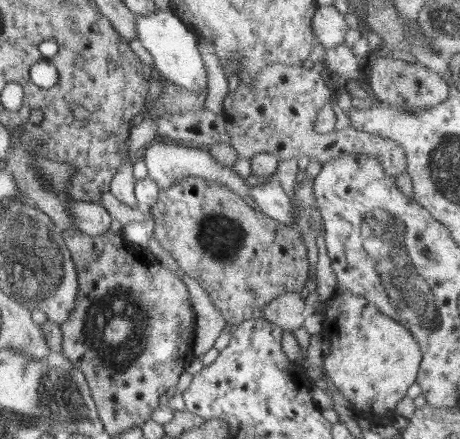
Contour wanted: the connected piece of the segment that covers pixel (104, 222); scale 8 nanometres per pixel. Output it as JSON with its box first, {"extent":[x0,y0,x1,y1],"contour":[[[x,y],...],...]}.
{"extent":[68,201,112,235],"contour":[[[68,201],[68,212],[70,212],[70,216],[75,217],[75,228],[82,231],[83,234],[100,235],[110,228],[112,216],[100,202]]]}

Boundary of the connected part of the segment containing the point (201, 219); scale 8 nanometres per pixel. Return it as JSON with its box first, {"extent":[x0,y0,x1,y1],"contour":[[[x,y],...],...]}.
{"extent":[151,177,310,326],"contour":[[[188,177],[186,180],[178,182],[178,184],[170,186],[170,188],[159,189],[158,202],[155,202],[151,207],[155,216],[153,235],[159,240],[163,249],[174,258],[175,263],[181,267],[183,273],[188,278],[197,281],[202,286],[202,289],[208,293],[208,297],[213,303],[213,306],[216,306],[216,309],[222,314],[227,324],[238,326],[242,322],[251,319],[261,319],[263,308],[274,298],[277,298],[282,291],[301,292],[305,287],[310,262],[308,262],[305,241],[298,230],[283,226],[278,220],[266,216],[260,208],[251,208],[244,201],[243,197],[234,194],[234,192],[230,192],[230,188],[227,188],[220,182],[208,182],[204,178]]]}

